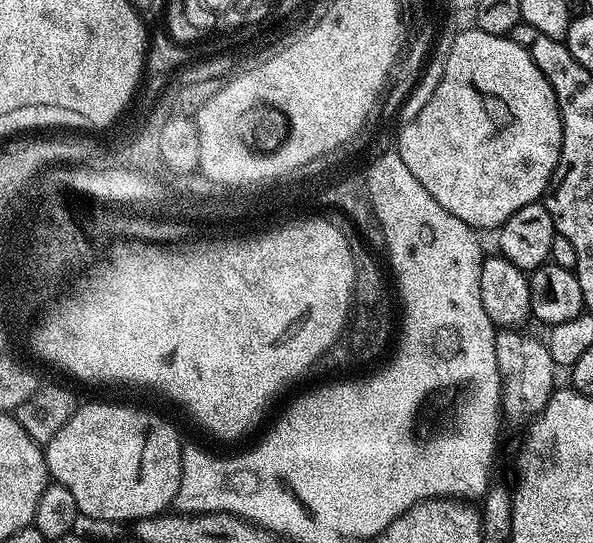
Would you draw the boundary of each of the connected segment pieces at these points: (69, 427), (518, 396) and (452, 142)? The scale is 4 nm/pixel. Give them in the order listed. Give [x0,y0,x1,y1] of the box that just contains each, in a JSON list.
[[44,403,182,522],[496,330,558,425],[399,26,564,230]]

